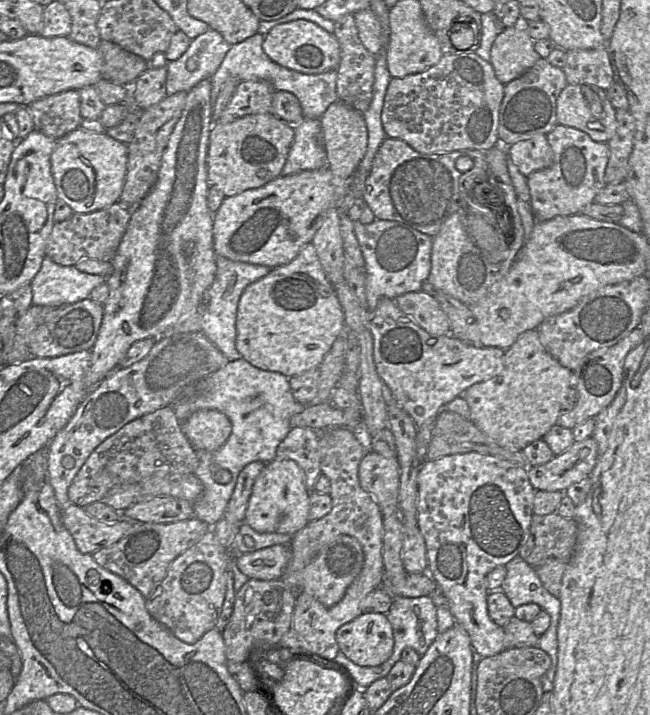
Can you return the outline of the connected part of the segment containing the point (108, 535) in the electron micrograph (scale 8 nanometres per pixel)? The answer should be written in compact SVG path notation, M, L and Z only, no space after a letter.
M72 503L61 509L61 515L65 528L72 535L77 549L83 554L93 554L98 550L112 546L130 534L135 524L126 518L122 518L114 523L105 523L88 515L83 507Z

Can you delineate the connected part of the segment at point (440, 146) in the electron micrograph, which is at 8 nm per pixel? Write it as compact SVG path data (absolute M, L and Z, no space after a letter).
M476 53L443 55L440 61L427 70L392 78L388 84L381 113L386 137L405 142L419 153L434 154L474 149L489 150L498 141L498 122L504 86L496 77L493 66Z

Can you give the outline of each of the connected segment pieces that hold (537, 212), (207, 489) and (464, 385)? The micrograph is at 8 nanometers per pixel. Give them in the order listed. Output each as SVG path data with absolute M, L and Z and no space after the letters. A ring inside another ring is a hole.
M557 124L548 134L553 151L553 163L527 176L530 205L536 221L547 221L556 216L579 214L606 186L605 171L610 150L607 143L592 140L585 132Z
M243 358L228 361L222 369L205 379L206 391L196 397L178 400L172 404L172 408L180 424L192 413L202 409L224 413L232 424L231 434L221 448L214 452L197 451L199 465L194 475L202 482L204 491L193 503L193 517L213 527L224 517L242 469L252 462L266 464L277 458L277 448L292 428L290 419L301 413L306 406L294 399L289 378L277 372L258 369ZM212 465L228 470L231 474L230 481L226 484L217 483L212 476Z
M381 298L375 310L370 311L370 331L373 337L373 357L377 373L388 395L408 413L417 428L433 425L444 406L472 385L485 381L499 371L505 350L495 347L475 347L452 334L432 336L404 314L389 298Z

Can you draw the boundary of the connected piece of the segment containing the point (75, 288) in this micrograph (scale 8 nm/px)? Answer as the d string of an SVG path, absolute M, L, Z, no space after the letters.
M45 256L38 273L31 281L32 303L60 307L89 298L92 289L106 277L88 274L75 266L62 266Z

